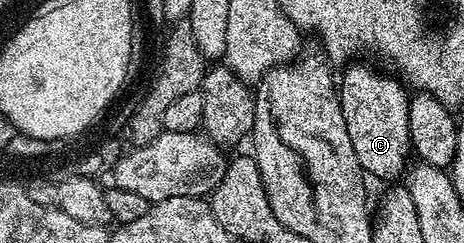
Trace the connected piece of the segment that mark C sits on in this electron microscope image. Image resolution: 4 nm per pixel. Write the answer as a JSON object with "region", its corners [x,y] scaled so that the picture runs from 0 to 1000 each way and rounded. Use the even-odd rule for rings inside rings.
{"region":[[[752,276],[733,309],[733,403],[750,568],[759,580],[759,613],[767,613],[767,663],[776,663],[791,724],[808,720],[815,737],[836,737],[832,745],[864,741],[888,654],[877,362],[864,337],[858,346],[853,329],[793,284]]]}

